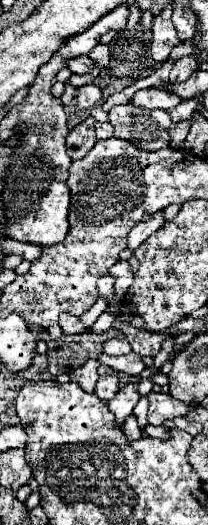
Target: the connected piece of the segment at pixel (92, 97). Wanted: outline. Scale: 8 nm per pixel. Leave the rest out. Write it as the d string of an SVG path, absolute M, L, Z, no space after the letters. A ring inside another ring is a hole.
M82 85L76 87L76 103L82 109L88 109L92 105L96 105L102 99L102 91L96 85Z

